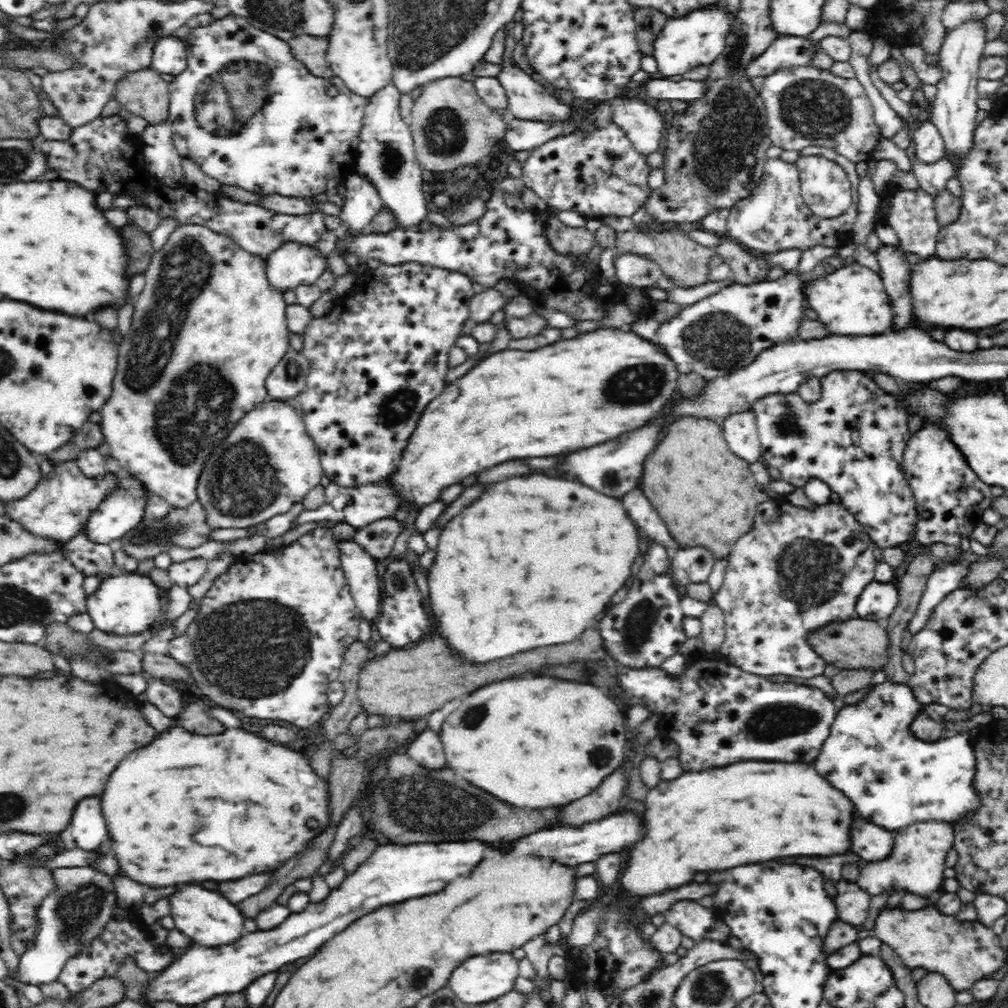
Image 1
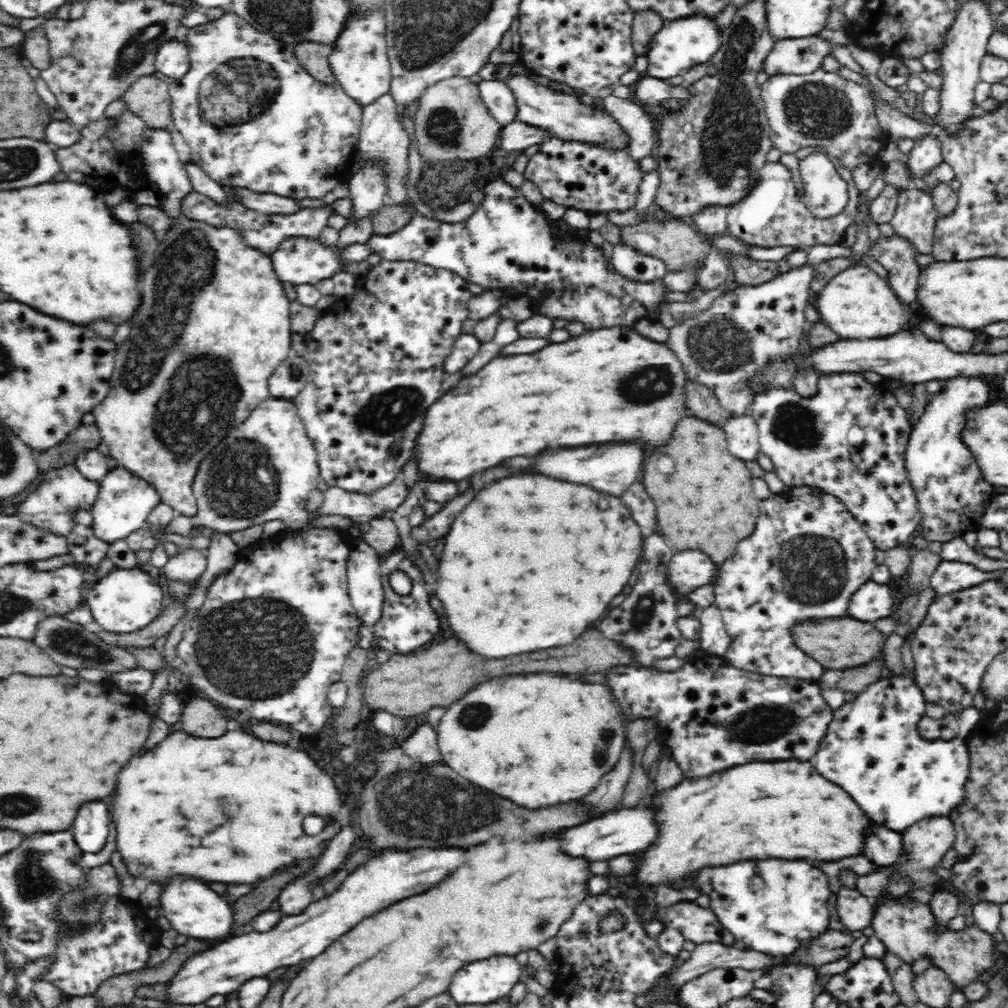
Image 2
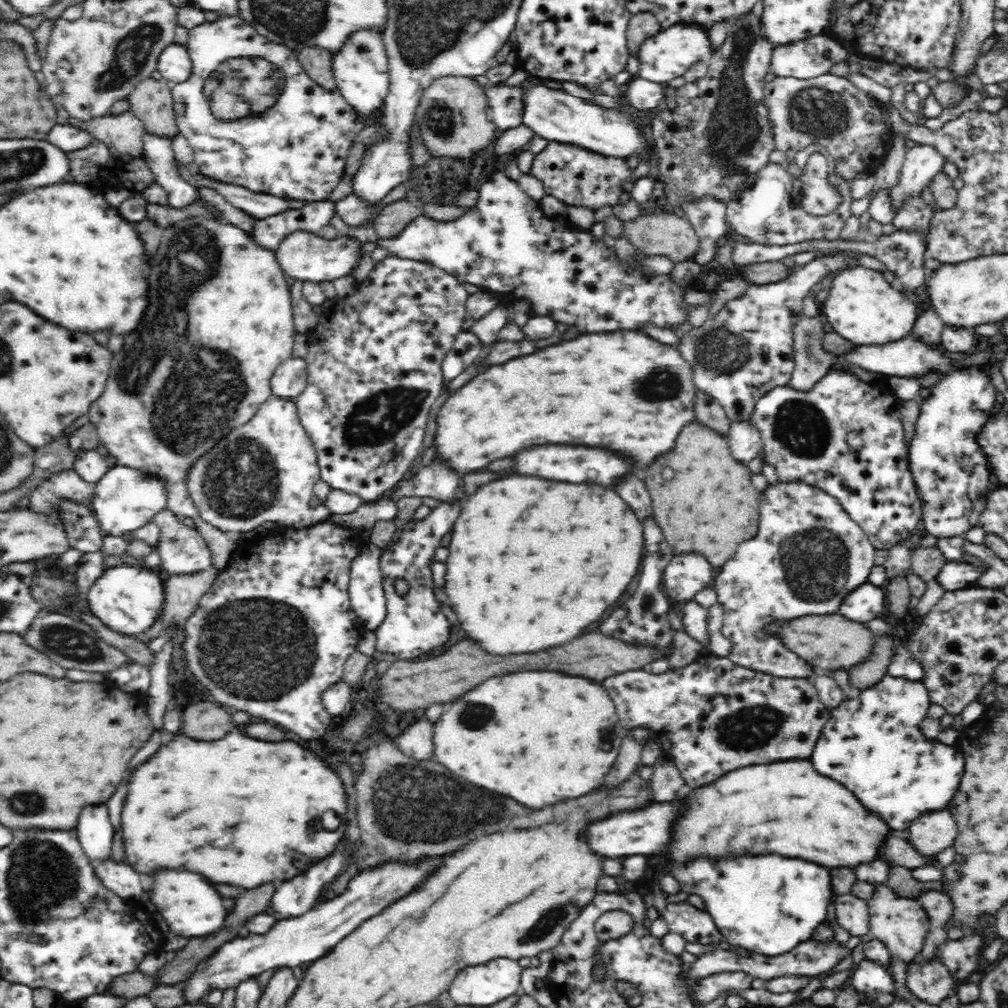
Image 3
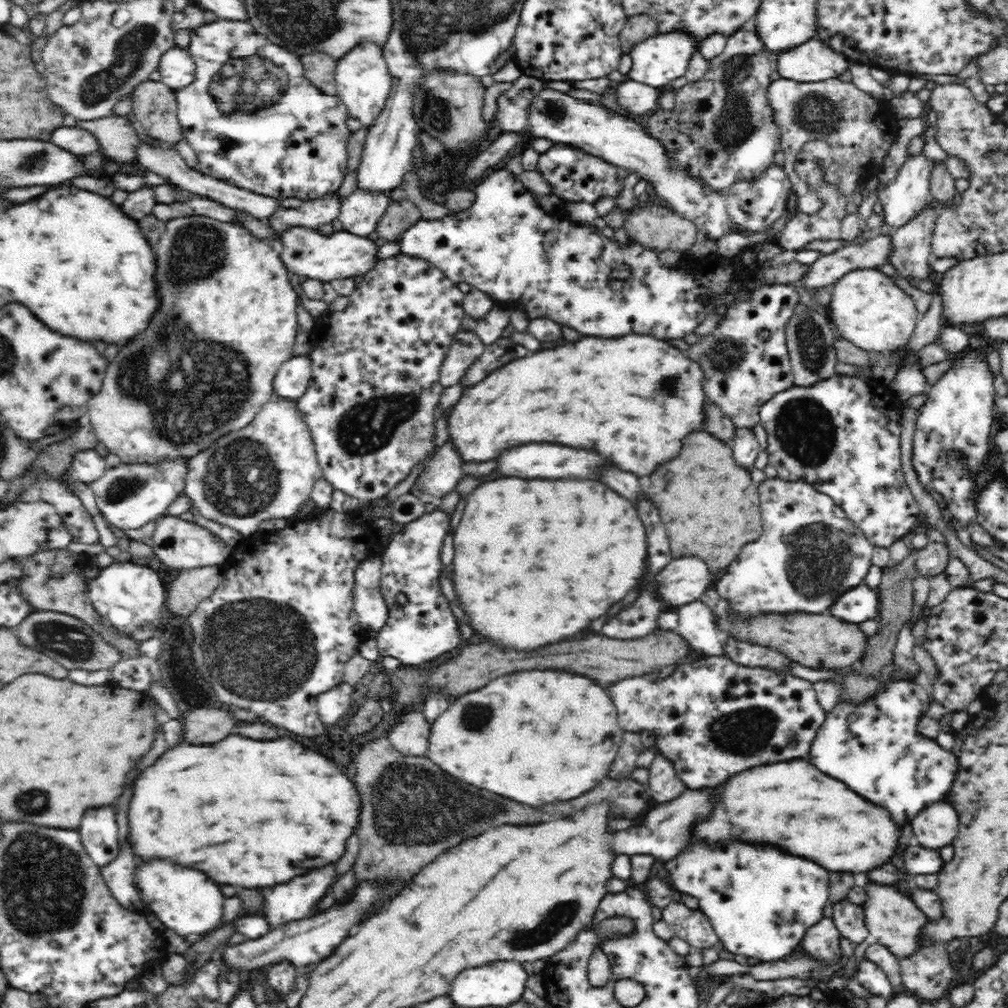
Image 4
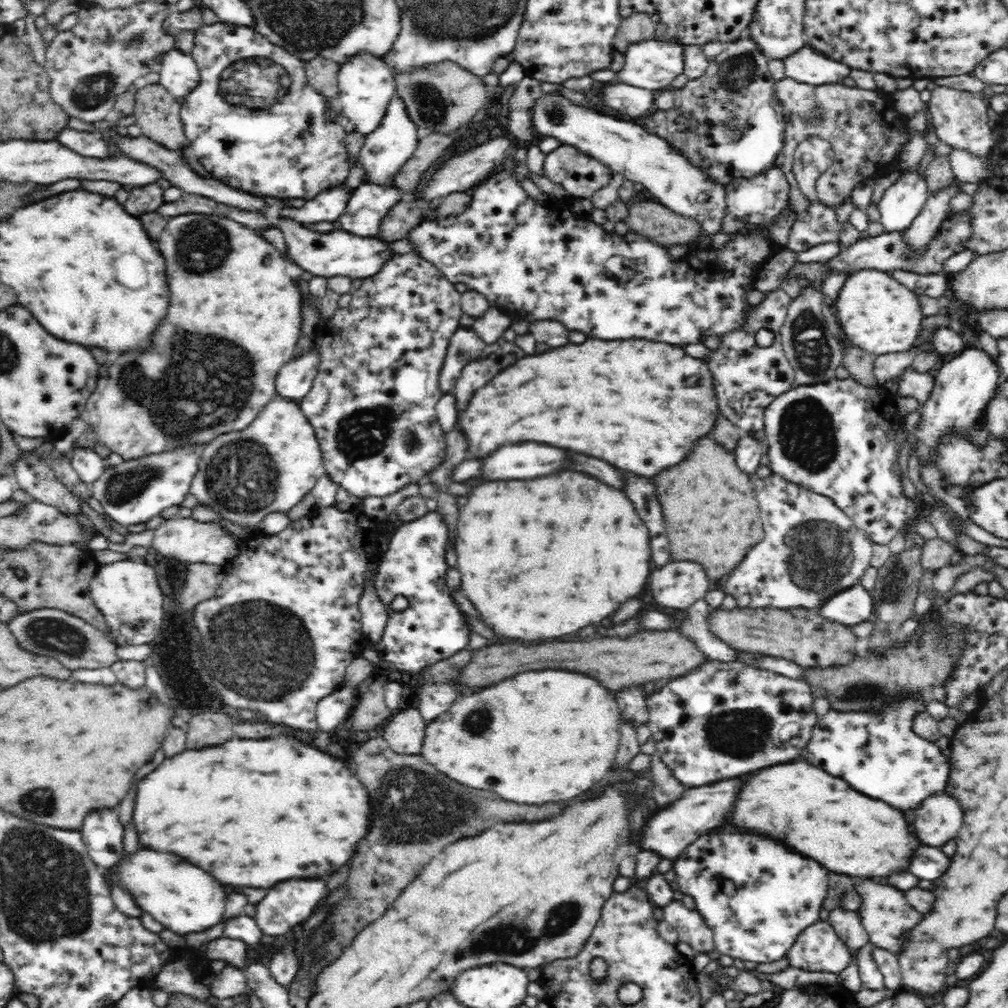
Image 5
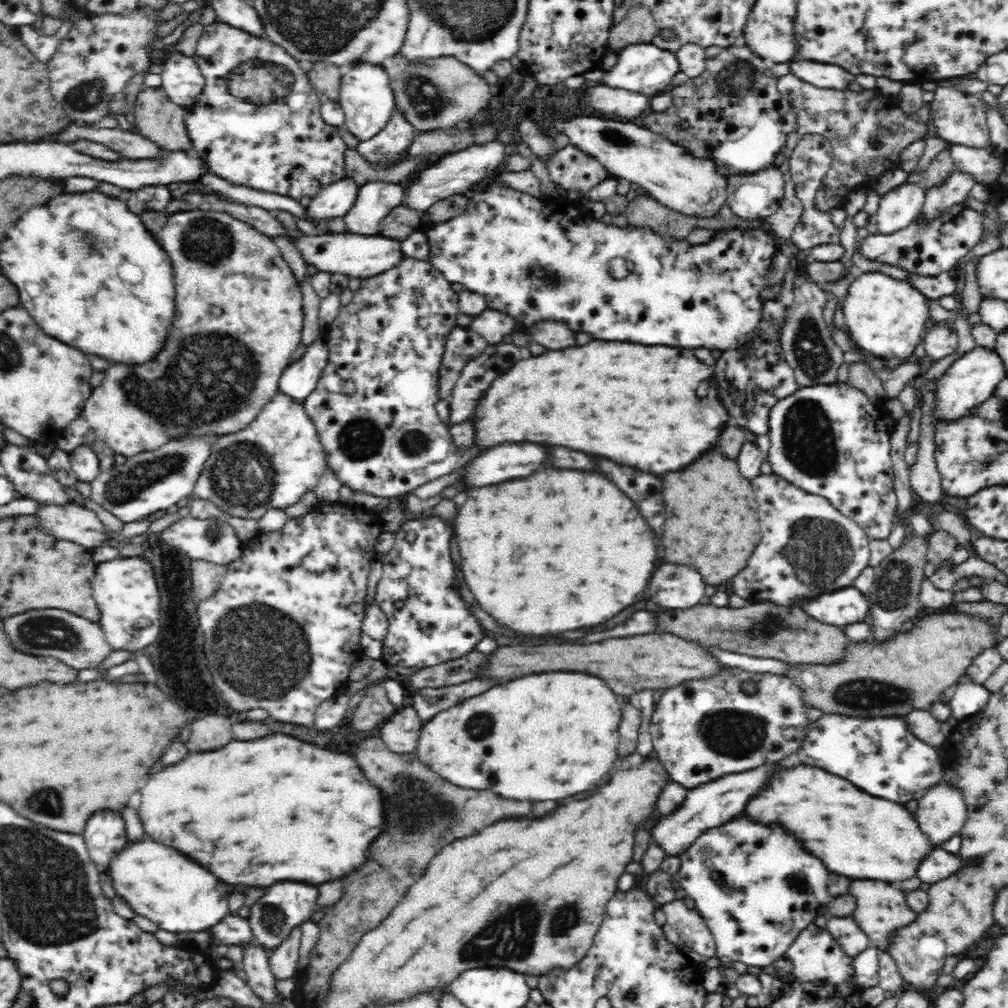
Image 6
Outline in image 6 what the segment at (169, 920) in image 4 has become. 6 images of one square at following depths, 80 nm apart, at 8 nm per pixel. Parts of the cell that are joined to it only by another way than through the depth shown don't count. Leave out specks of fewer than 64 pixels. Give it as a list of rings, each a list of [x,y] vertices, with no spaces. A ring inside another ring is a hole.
[[[142,840],[134,846],[127,844],[122,856],[110,864],[112,885],[116,894],[122,895],[132,908],[156,922],[168,932],[209,931],[226,914],[228,892],[222,882],[196,862],[190,862],[182,854],[162,844]]]

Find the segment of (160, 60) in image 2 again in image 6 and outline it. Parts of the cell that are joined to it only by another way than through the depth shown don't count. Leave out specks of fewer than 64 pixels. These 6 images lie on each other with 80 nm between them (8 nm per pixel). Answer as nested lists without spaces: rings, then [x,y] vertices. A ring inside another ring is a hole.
[[[178,52],[171,53],[166,58],[160,76],[161,86],[170,100],[183,107],[195,101],[195,96],[198,96],[205,81],[193,57]]]

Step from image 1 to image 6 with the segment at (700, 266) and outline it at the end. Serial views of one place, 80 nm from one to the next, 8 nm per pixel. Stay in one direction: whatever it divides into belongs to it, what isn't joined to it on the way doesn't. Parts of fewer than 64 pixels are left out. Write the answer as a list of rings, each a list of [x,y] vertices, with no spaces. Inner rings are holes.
[[[646,195],[629,201],[625,216],[629,226],[651,230],[666,242],[685,240],[692,230],[698,228],[698,217],[676,212]]]

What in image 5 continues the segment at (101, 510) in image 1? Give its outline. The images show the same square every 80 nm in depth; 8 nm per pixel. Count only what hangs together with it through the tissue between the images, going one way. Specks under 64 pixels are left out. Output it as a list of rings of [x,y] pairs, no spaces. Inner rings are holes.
[[[172,450],[126,460],[106,467],[102,476],[90,484],[90,494],[100,502],[105,516],[120,526],[144,524],[150,518],[162,514],[166,508],[179,505],[189,493],[192,475],[197,469],[194,450]]]

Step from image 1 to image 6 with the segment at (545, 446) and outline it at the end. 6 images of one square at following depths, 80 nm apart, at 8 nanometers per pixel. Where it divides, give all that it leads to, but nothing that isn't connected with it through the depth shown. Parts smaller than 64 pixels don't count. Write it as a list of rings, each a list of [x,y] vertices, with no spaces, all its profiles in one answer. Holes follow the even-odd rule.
[[[592,340],[584,346],[572,346],[566,350],[548,350],[542,356],[518,360],[500,378],[491,382],[490,388],[482,393],[474,412],[466,421],[471,423],[471,428],[474,428],[474,444],[482,452],[496,448],[502,442],[528,440],[528,442],[544,442],[544,444],[552,444],[552,446],[566,446],[572,450],[582,450],[586,454],[594,454],[594,456],[612,460],[612,462],[622,464],[622,466],[630,466],[630,468],[636,468],[636,470],[642,470],[648,474],[662,474],[668,470],[680,470],[682,466],[686,466],[694,458],[698,458],[698,454],[702,454],[702,450],[712,446],[712,442],[716,440],[721,428],[728,424],[726,410],[722,408],[718,398],[714,369],[694,356],[693,349],[682,350],[682,348],[672,348],[672,346],[644,346],[644,344],[636,344],[636,342],[624,344],[624,342],[602,342],[602,340]]]

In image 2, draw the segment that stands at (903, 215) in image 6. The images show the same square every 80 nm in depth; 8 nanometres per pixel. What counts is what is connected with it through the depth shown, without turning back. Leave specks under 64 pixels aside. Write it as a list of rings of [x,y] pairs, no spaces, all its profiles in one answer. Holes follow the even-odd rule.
[[[924,134],[922,138],[914,140],[914,148],[908,154],[907,170],[911,178],[924,178],[924,174],[932,167],[938,166],[943,161],[943,143],[934,134]]]

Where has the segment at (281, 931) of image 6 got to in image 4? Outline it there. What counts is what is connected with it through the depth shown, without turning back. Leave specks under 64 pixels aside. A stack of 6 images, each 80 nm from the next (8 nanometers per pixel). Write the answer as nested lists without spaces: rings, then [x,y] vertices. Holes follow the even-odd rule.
[[[334,863],[320,866],[306,876],[292,878],[288,884],[278,884],[268,894],[260,914],[268,919],[270,928],[313,914],[318,902],[330,891],[337,877]]]

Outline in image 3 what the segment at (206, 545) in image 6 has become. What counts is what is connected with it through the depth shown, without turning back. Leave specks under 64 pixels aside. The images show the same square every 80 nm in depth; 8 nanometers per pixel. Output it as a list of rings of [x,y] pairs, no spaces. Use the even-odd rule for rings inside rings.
[[[166,506],[151,522],[160,528],[157,549],[168,574],[188,576],[210,568],[212,559],[204,539],[196,529],[184,525],[176,513]]]

